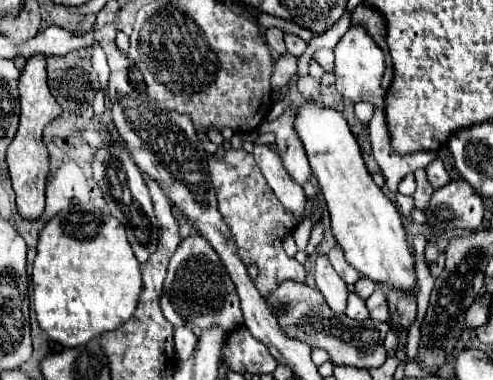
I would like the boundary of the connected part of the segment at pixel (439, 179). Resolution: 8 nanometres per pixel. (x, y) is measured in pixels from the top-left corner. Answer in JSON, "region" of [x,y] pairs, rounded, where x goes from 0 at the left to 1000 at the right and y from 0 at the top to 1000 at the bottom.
{"region":[[[882,416],[882,421],[866,437],[862,453],[866,453],[866,474],[870,474],[870,484],[874,484],[878,495],[895,495],[895,489],[903,489],[903,484],[915,479],[915,468],[911,468],[911,458],[907,458],[895,416]]]}

